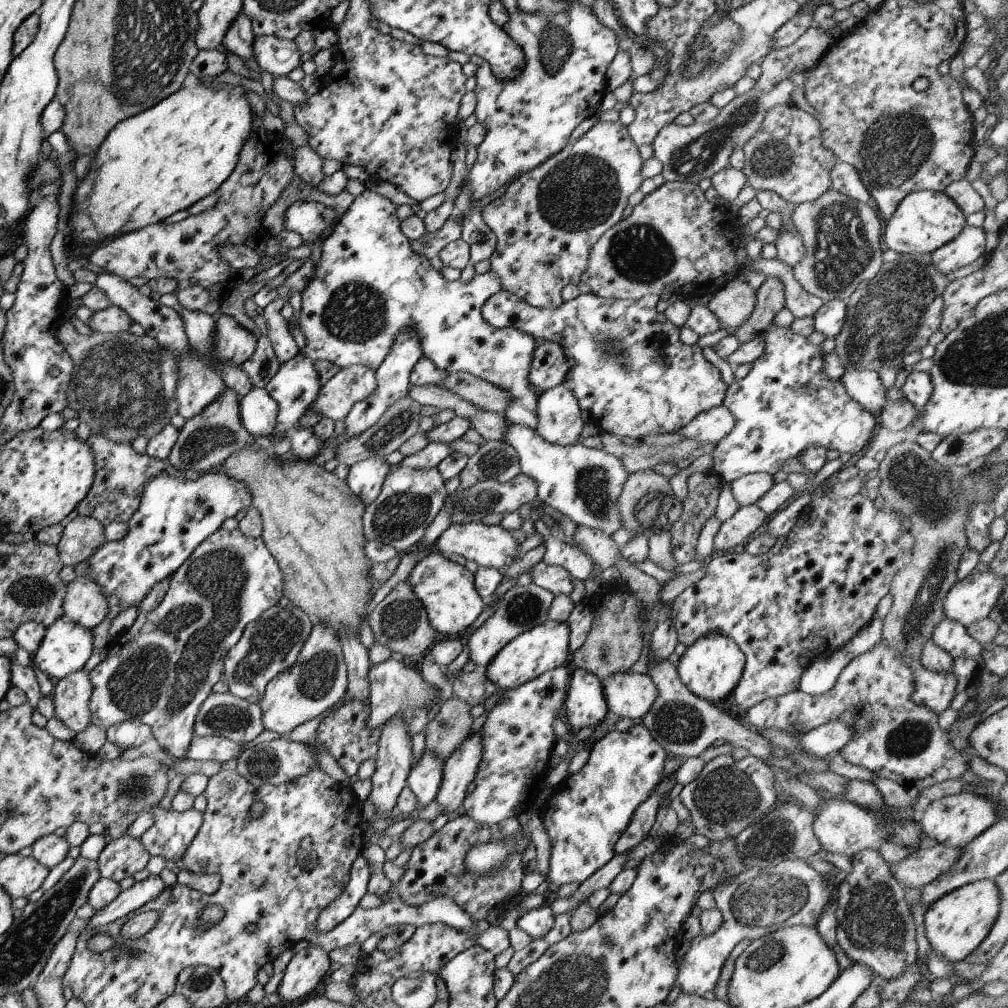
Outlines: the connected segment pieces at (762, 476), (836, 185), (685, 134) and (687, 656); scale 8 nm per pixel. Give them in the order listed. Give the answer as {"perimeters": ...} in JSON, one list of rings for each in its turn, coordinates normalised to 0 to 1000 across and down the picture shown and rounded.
{"perimeters":[[[[759,468],[743,469],[727,476],[723,480],[727,497],[734,503],[748,501],[765,482],[767,482],[767,471]]],[[[829,160],[828,165],[822,171],[822,177],[824,187],[852,200],[863,201],[863,193],[854,184],[852,173],[850,173],[850,169],[844,163]]],[[[782,79],[769,83],[763,91],[755,91],[747,85],[738,93],[728,95],[719,105],[713,108],[713,113],[705,121],[685,124],[658,125],[645,143],[648,147],[647,155],[657,163],[656,175],[660,180],[686,181],[690,183],[697,177],[705,177],[707,173],[722,166],[723,153],[729,147],[737,147],[747,133],[751,131],[756,122],[757,115],[767,105],[784,101],[784,96],[789,84]]],[[[705,627],[691,633],[686,641],[680,642],[673,654],[671,666],[674,675],[684,687],[701,696],[714,699],[720,693],[724,693],[727,684],[733,677],[738,657],[737,647],[729,641],[725,633]]]]}

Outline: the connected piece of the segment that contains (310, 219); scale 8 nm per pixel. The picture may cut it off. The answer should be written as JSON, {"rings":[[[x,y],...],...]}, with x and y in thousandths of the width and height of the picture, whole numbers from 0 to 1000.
{"rings":[[[365,188],[351,195],[333,223],[331,215],[332,210],[326,204],[312,199],[291,200],[282,210],[282,228],[297,232],[300,240],[305,240],[307,243],[315,238],[323,227],[328,226],[329,230],[319,238],[316,260],[310,267],[311,278],[298,290],[299,303],[295,321],[303,334],[303,343],[289,357],[279,361],[262,383],[275,401],[273,425],[267,436],[279,431],[280,437],[287,438],[288,448],[291,448],[295,454],[309,456],[321,437],[316,437],[309,429],[309,424],[299,425],[295,419],[304,410],[303,407],[313,397],[318,385],[313,359],[324,357],[337,366],[348,362],[360,362],[372,369],[382,357],[382,353],[386,351],[388,341],[392,339],[398,327],[412,327],[412,331],[418,334],[416,345],[420,348],[420,352],[429,357],[438,372],[465,370],[507,391],[505,405],[499,407],[500,417],[505,421],[515,421],[531,427],[534,389],[525,381],[523,371],[527,363],[527,351],[531,349],[534,339],[525,331],[510,325],[489,325],[479,317],[476,311],[476,306],[483,296],[496,289],[495,276],[482,269],[480,272],[470,272],[464,280],[455,280],[454,277],[443,280],[422,255],[411,252],[406,245],[407,238],[400,234],[397,227],[393,203]]]}

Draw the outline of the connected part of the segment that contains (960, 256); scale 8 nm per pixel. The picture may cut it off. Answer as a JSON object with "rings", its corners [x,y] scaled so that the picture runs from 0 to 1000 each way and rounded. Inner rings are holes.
{"rings":[[[957,223],[947,236],[924,251],[924,262],[934,272],[943,272],[953,264],[963,262],[976,252],[977,231],[971,225]]]}

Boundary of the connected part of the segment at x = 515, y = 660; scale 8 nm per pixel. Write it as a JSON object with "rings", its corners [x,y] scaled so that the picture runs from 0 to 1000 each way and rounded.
{"rings":[[[541,614],[539,619],[535,619],[531,623],[527,621],[524,626],[518,627],[499,640],[499,643],[487,653],[487,657],[481,661],[483,675],[488,677],[493,684],[505,685],[533,673],[544,665],[563,659],[563,631],[564,623],[558,617]]]}

